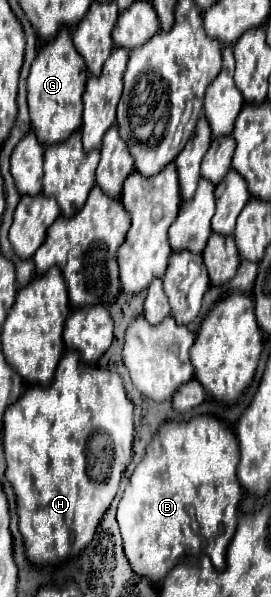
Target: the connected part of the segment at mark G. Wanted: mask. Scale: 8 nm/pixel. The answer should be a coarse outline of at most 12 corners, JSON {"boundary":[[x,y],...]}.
{"boundary":[[62,28],[30,68],[28,106],[40,144],[82,124],[88,70]]}

